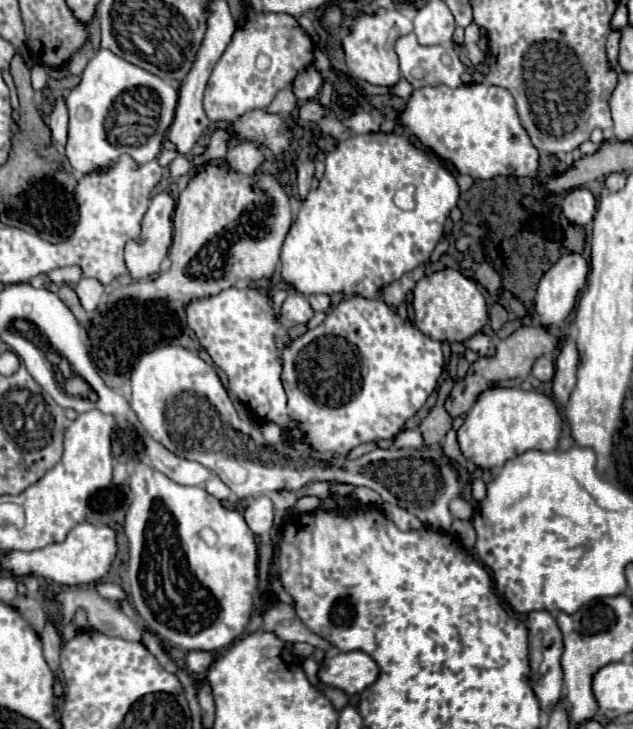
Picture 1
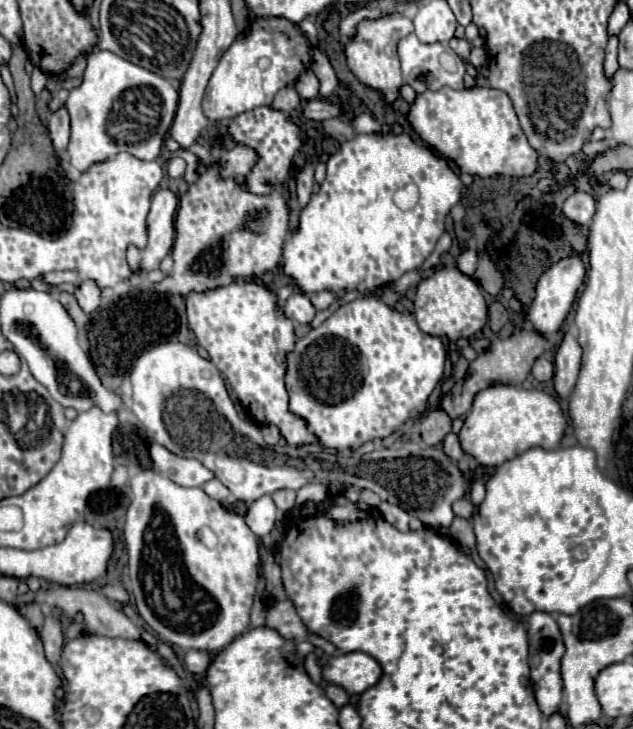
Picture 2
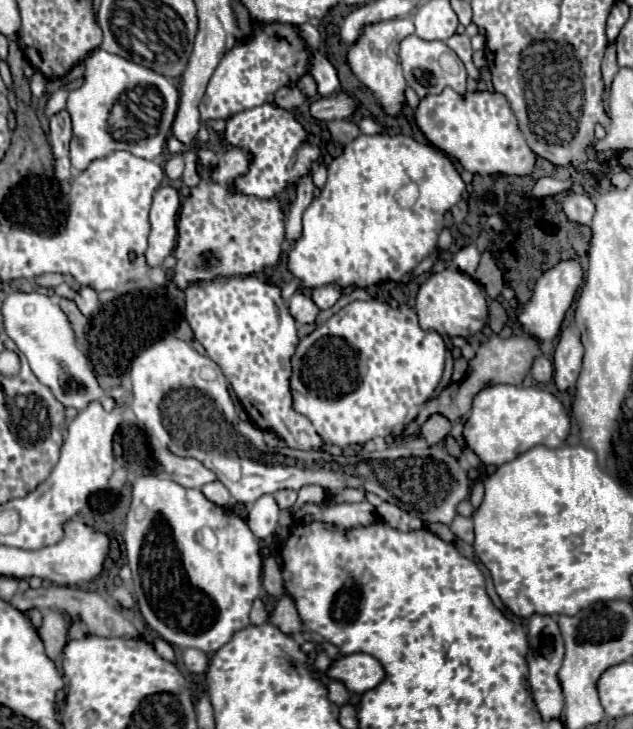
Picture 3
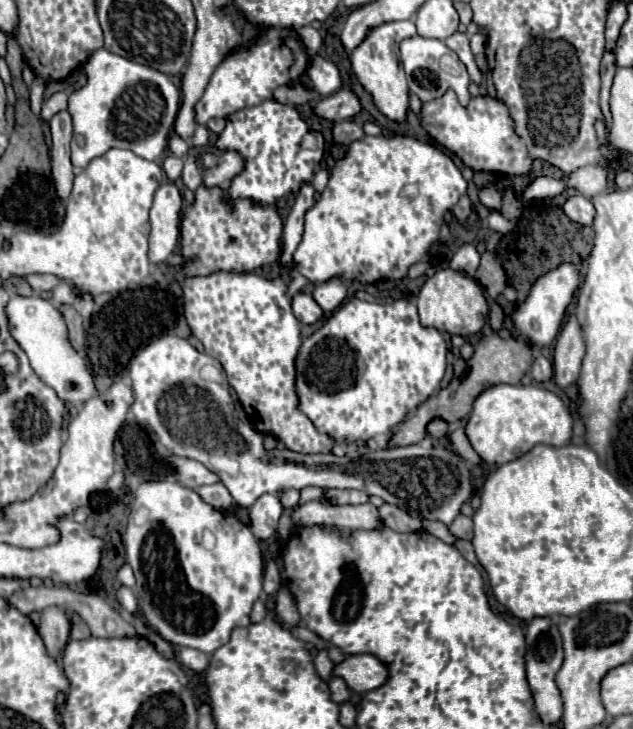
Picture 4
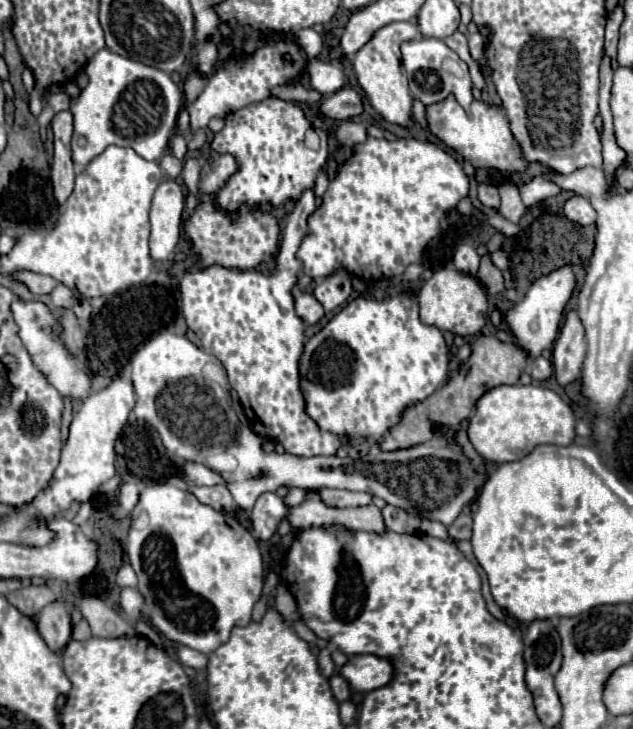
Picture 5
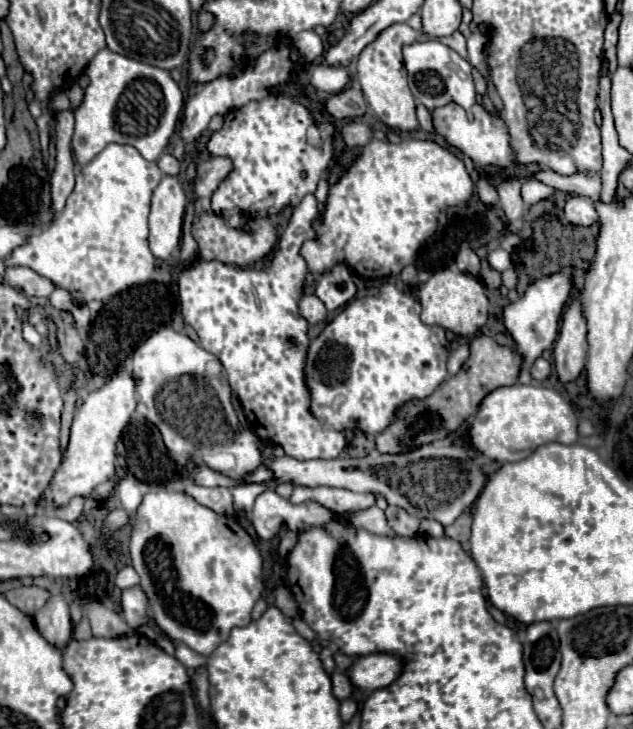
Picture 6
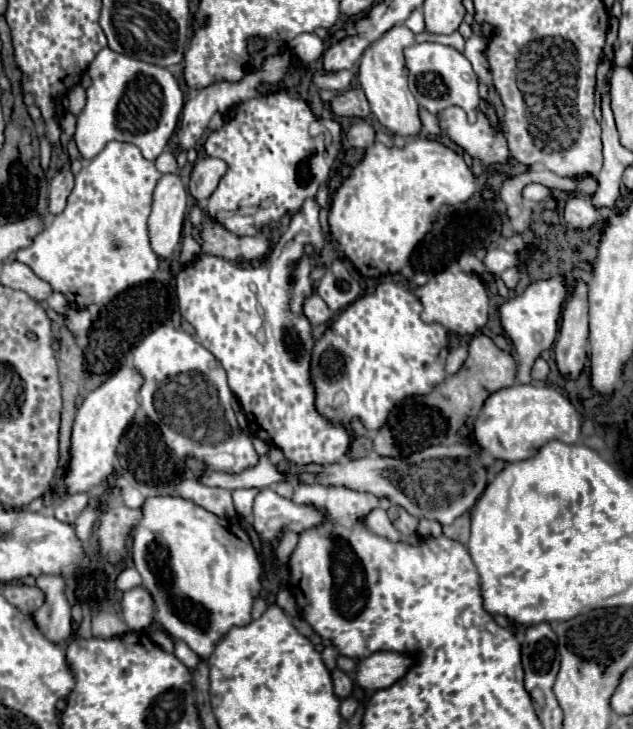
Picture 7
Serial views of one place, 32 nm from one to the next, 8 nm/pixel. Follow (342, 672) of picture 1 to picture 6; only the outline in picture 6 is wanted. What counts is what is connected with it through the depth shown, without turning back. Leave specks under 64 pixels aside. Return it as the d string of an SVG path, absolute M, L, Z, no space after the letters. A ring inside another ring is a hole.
M370 654L354 660L350 680L360 690L380 690L390 686L404 670L404 660L394 654Z

